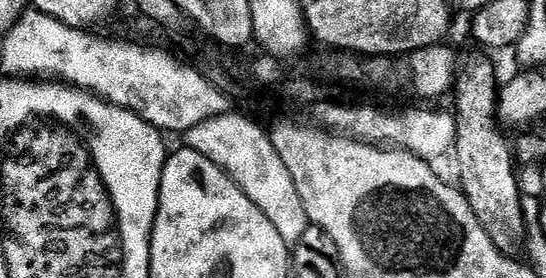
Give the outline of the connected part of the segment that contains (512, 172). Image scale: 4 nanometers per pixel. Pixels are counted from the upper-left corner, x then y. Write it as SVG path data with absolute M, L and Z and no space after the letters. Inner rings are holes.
M477 56L460 69L455 81L457 92L457 168L461 171L459 187L465 193L475 218L487 230L491 242L505 256L516 257L517 251L527 244L527 219L521 209L523 197L519 183L519 168L515 163L514 149L505 141L499 123L499 83L493 64Z

